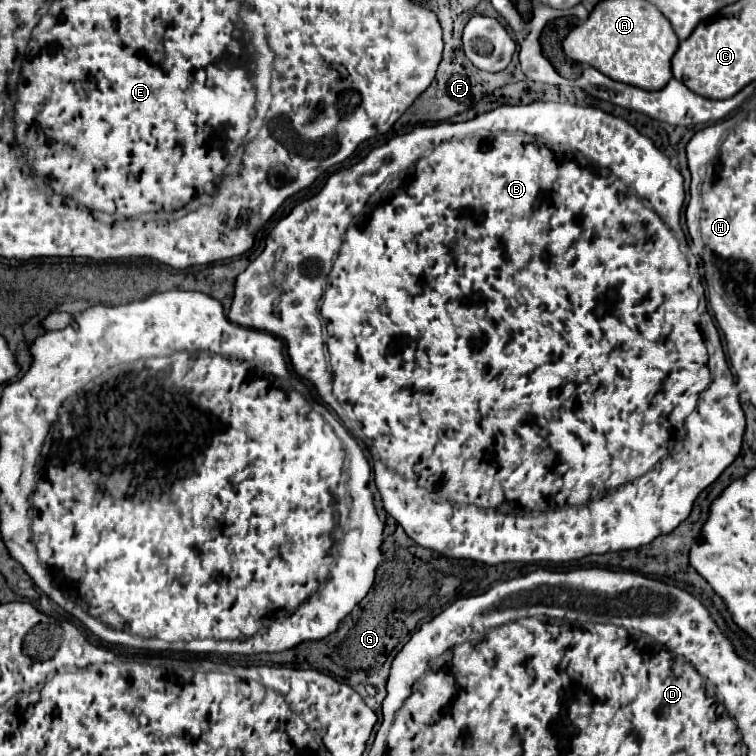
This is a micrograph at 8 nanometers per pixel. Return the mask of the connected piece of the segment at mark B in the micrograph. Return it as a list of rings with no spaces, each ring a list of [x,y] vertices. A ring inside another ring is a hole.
[[[532,102],[526,106],[500,106],[496,110],[478,115],[474,120],[462,122],[462,124],[444,122],[444,124],[420,125],[406,134],[393,136],[384,146],[374,148],[362,162],[334,172],[328,178],[326,186],[314,198],[300,202],[286,218],[282,218],[276,224],[276,228],[266,238],[264,252],[236,278],[236,292],[234,292],[234,302],[232,302],[228,318],[240,326],[272,332],[274,336],[282,338],[286,342],[294,370],[300,376],[314,382],[316,390],[320,392],[320,398],[334,408],[335,414],[342,418],[344,425],[357,440],[370,440],[370,444],[378,452],[378,460],[382,462],[380,466],[374,466],[374,472],[376,472],[374,480],[376,480],[376,486],[380,490],[384,508],[390,516],[394,516],[398,520],[398,524],[404,528],[404,532],[414,542],[418,542],[422,548],[430,548],[430,550],[440,552],[448,558],[476,560],[476,562],[484,562],[488,565],[497,565],[500,562],[554,562],[554,564],[560,564],[560,562],[578,560],[578,558],[588,556],[588,554],[632,550],[632,548],[638,548],[642,544],[650,544],[660,534],[672,532],[682,520],[688,518],[688,514],[694,506],[694,500],[700,496],[700,492],[706,486],[710,486],[738,456],[738,452],[742,448],[744,426],[746,426],[744,412],[742,412],[740,400],[738,400],[740,392],[734,384],[726,356],[722,352],[718,330],[713,318],[707,311],[704,287],[703,285],[692,287],[690,284],[692,278],[688,272],[688,260],[697,261],[697,258],[691,253],[687,244],[686,233],[680,226],[680,210],[684,204],[684,196],[686,196],[684,194],[684,178],[670,164],[670,158],[662,150],[658,150],[650,138],[642,136],[624,118],[612,116],[600,108],[594,108],[594,106],[576,106],[576,104],[562,104],[562,102]]]

